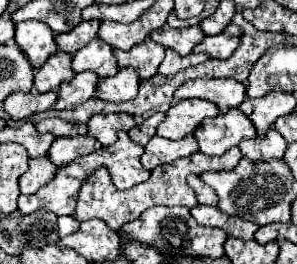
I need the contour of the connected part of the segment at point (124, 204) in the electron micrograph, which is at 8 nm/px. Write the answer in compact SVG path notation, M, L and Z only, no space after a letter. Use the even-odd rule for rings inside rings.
M238 147L228 149L220 157L208 157L208 155L202 155L202 153L194 153L190 157L182 157L182 159L176 159L172 163L156 167L152 171L152 177L146 183L134 185L132 189L126 189L126 191L120 191L120 189L114 187L114 183L110 181L110 175L108 175L106 169L98 169L96 173L92 173L82 183L82 189L80 189L80 195L78 195L78 207L76 207L74 217L78 221L88 221L88 219L96 217L96 219L102 219L110 229L118 231L124 223L138 219L146 209L156 207L156 205L168 205L168 207L182 205L182 207L192 209L196 205L196 195L190 189L190 185L186 183L186 177L192 175L192 173L202 175L206 171L228 171L228 169L234 169L240 159L242 159L242 153L240 153Z

